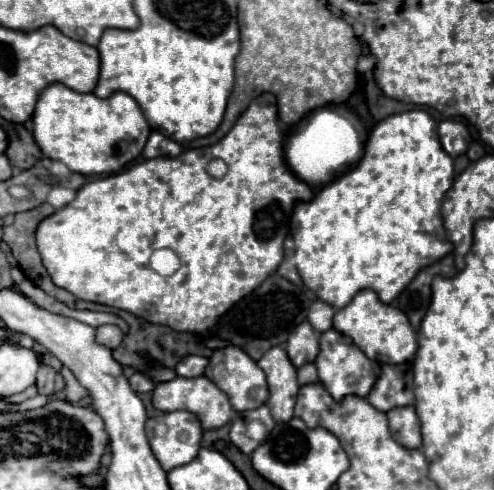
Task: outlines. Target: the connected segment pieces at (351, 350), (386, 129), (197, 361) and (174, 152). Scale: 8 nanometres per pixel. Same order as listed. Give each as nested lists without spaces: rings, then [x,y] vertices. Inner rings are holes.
[[[327,330],[321,334],[319,338],[319,354],[315,358],[315,366],[317,366],[317,374],[319,374],[319,382],[323,384],[323,388],[329,392],[329,396],[335,402],[341,402],[345,396],[361,396],[367,398],[371,388],[375,386],[375,382],[379,380],[381,374],[381,366],[375,364],[373,360],[369,360],[355,344],[353,340],[349,340],[349,336],[337,332],[337,330]]]
[[[411,110],[411,112],[403,112],[403,114],[393,114],[393,116],[385,118],[383,122],[379,122],[373,128],[373,132],[369,134],[369,142],[365,146],[365,154],[363,154],[361,162],[351,172],[347,172],[341,178],[335,178],[333,182],[329,182],[313,200],[299,202],[295,212],[293,212],[293,216],[291,216],[291,234],[293,234],[293,240],[295,240],[295,264],[297,264],[297,270],[299,270],[301,278],[303,278],[303,284],[309,290],[313,290],[319,296],[319,300],[327,302],[329,306],[333,306],[337,310],[343,308],[345,304],[349,304],[349,300],[363,288],[373,290],[383,304],[393,302],[399,296],[399,292],[415,278],[419,268],[441,260],[445,254],[449,254],[453,250],[451,242],[445,236],[445,228],[441,228],[443,226],[441,198],[451,188],[453,178],[455,178],[455,174],[453,174],[453,158],[441,148],[441,142],[439,142],[439,136],[437,136],[437,122],[425,110]]]
[[[185,356],[185,360],[181,360],[175,366],[175,372],[185,378],[195,378],[205,372],[207,364],[209,364],[209,358],[205,358],[205,356]]]
[[[151,132],[143,156],[145,158],[157,158],[157,156],[179,156],[181,154],[181,146],[173,140],[169,140],[165,134],[161,132]]]

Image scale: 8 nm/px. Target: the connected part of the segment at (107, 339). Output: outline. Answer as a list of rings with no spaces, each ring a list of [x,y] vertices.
[[[103,324],[97,328],[97,342],[115,350],[123,340],[123,332],[115,324]]]

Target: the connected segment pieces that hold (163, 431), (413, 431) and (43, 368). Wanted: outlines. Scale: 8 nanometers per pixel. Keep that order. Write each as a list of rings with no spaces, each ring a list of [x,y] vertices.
[[[167,412],[147,420],[145,432],[155,458],[165,472],[191,462],[201,446],[203,426],[191,412]]]
[[[413,406],[395,408],[393,412],[387,412],[389,418],[389,430],[393,432],[393,438],[405,446],[405,448],[421,448],[421,424],[415,414]]]
[[[41,364],[39,372],[37,372],[37,388],[39,394],[53,394],[53,380],[55,380],[55,370],[49,364]]]

